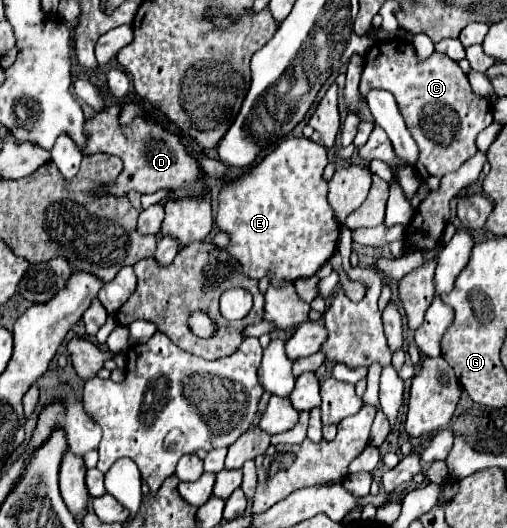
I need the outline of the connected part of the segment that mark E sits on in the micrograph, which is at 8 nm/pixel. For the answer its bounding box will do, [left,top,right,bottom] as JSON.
[215,138,341,284]

